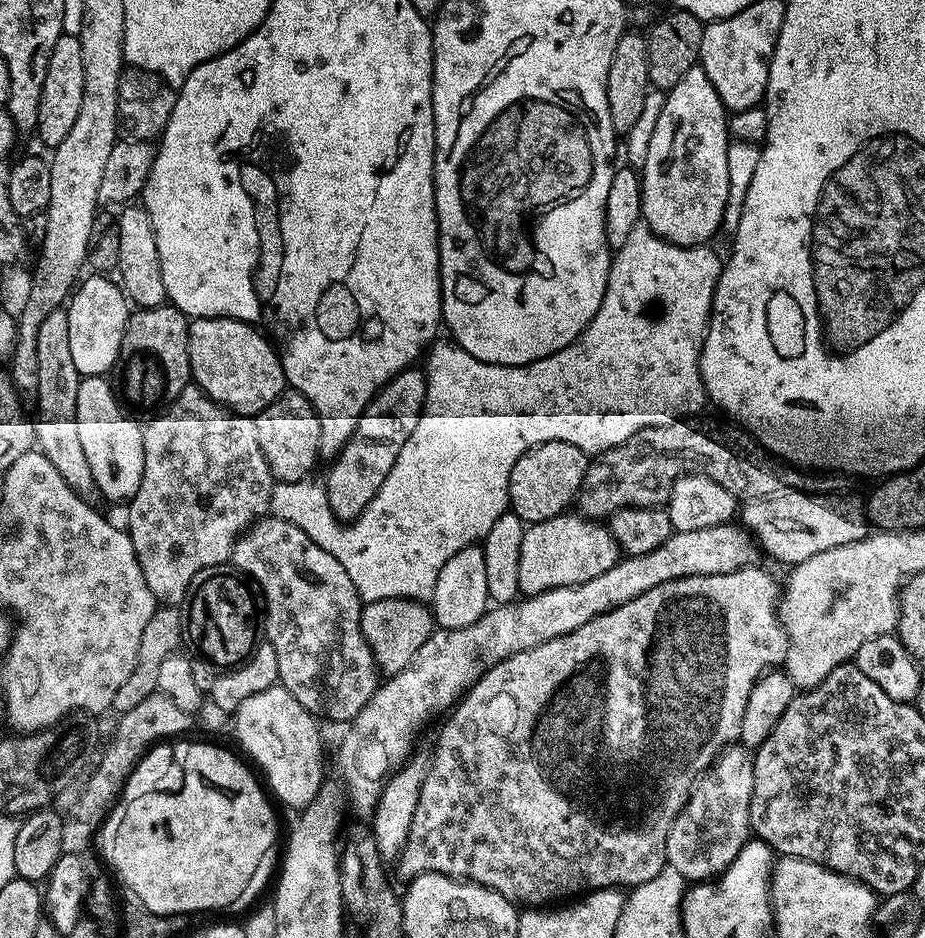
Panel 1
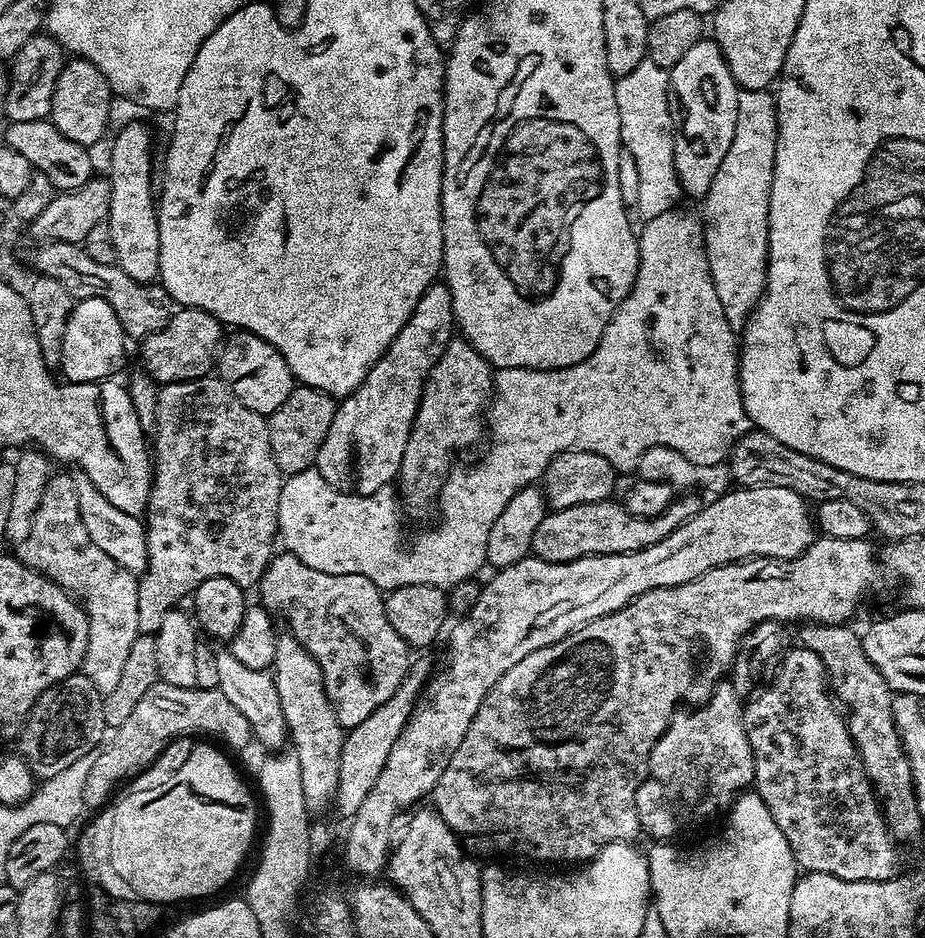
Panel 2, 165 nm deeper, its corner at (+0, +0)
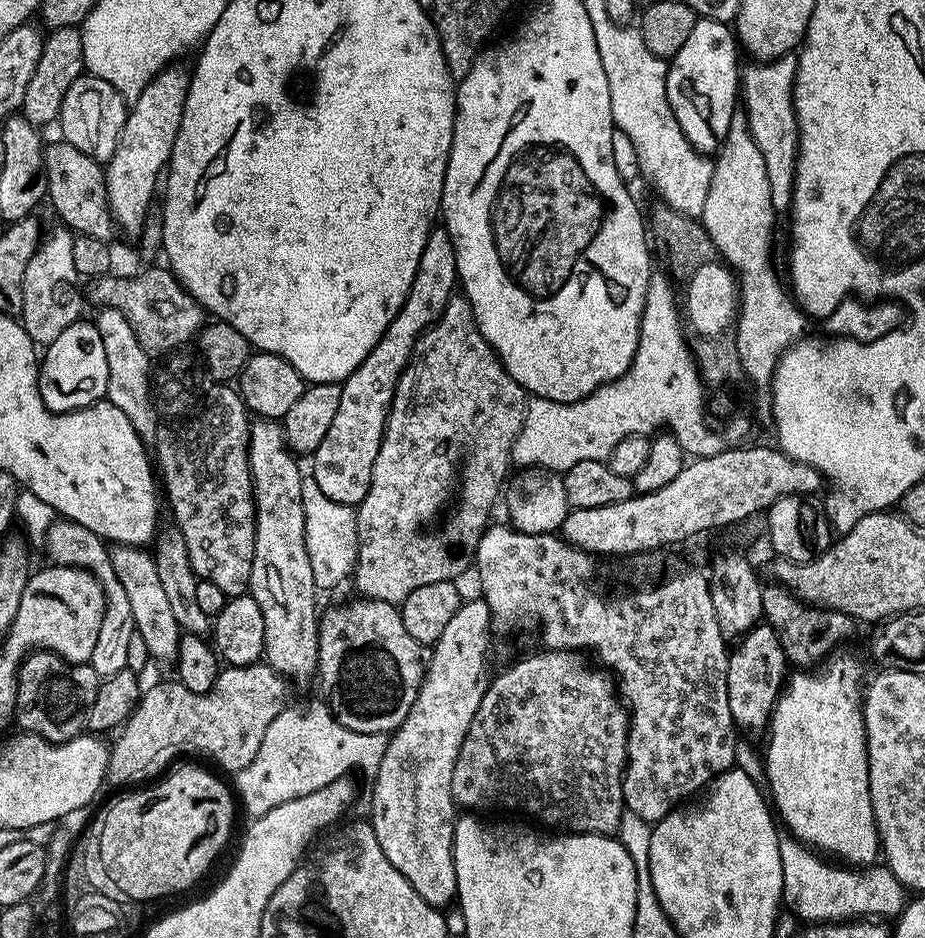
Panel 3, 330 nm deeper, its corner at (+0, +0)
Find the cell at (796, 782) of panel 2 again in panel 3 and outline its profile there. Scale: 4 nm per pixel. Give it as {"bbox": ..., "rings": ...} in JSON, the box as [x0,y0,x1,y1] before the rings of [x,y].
{"bbox":[726,622,789,733],"rings":[[[761,622],[740,637],[728,654],[726,690],[730,698],[733,725],[741,733],[760,731],[763,733],[769,727],[772,709],[776,707],[776,701],[780,698],[789,672],[788,655],[784,653],[778,634],[768,623]]]}

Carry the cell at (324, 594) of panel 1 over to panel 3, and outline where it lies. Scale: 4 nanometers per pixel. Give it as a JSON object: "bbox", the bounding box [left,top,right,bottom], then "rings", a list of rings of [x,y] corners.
{"bbox":[318,598,429,734],"rings":[[[356,598],[353,604],[332,608],[320,616],[318,681],[324,691],[323,703],[332,711],[332,717],[350,730],[391,734],[400,727],[406,714],[410,714],[410,706],[414,706],[414,698],[418,698],[418,690],[428,669],[429,655],[425,645],[410,638],[397,605],[385,600]]]}

